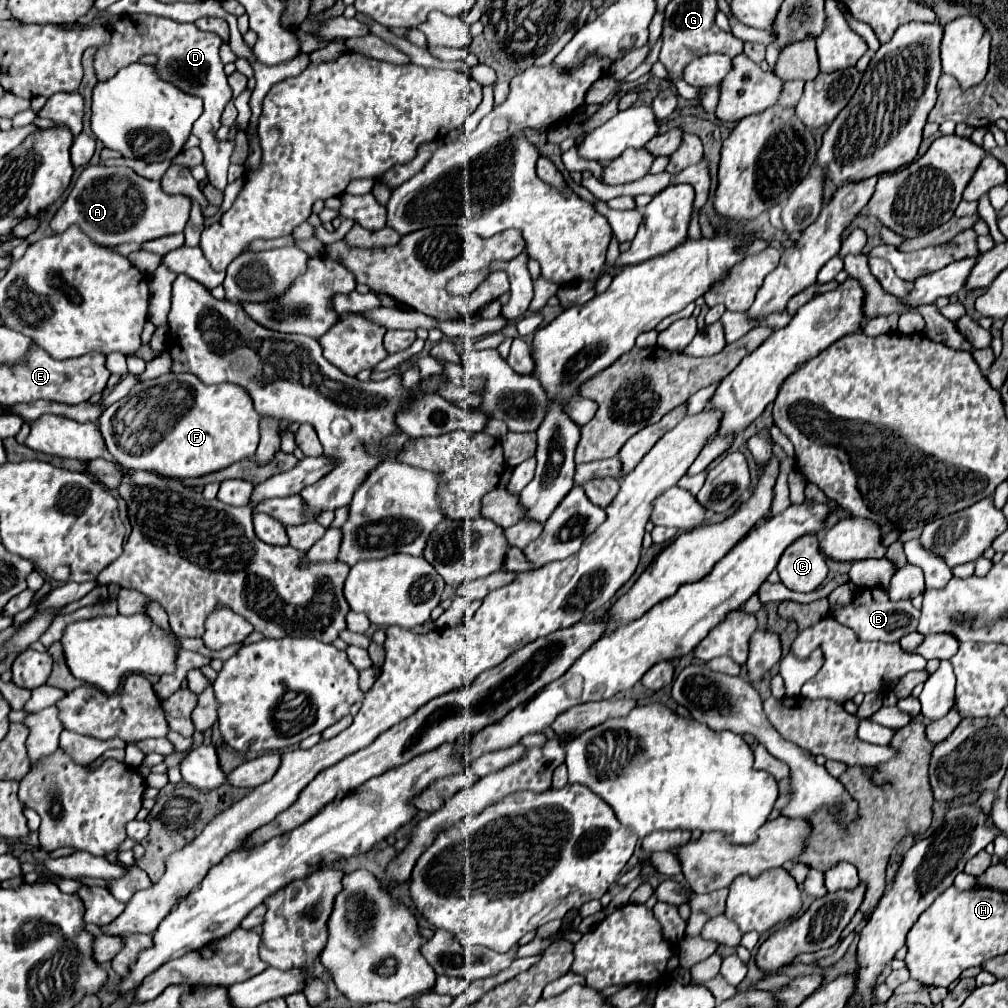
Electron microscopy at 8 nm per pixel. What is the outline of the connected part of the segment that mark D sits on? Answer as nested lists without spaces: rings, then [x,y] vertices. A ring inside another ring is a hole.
[[[132,14],[132,16],[106,16],[102,26],[110,32],[112,40],[104,46],[98,46],[94,52],[94,72],[98,82],[112,78],[120,68],[138,62],[146,54],[154,54],[158,60],[154,62],[156,72],[166,82],[172,82],[176,88],[184,90],[186,94],[198,96],[204,102],[204,112],[194,124],[194,134],[202,140],[200,150],[204,154],[204,168],[208,170],[208,184],[216,186],[220,192],[226,188],[226,172],[230,166],[230,154],[234,142],[216,142],[214,132],[218,130],[218,118],[226,102],[232,98],[232,90],[228,88],[224,66],[220,62],[220,36],[212,32],[202,32],[194,24],[180,24],[164,16],[152,14]]]

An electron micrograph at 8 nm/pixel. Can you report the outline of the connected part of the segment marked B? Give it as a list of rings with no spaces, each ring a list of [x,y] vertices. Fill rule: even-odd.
[[[862,586],[862,588],[856,588],[856,594],[852,598],[852,606],[844,606],[840,610],[834,610],[832,616],[834,616],[836,622],[840,622],[844,626],[850,626],[854,630],[854,634],[864,642],[870,642],[870,640],[898,642],[904,634],[916,630],[920,610],[916,610],[910,604],[910,600],[892,602],[888,598],[888,592],[884,588],[880,588],[880,586],[874,586],[874,588]]]

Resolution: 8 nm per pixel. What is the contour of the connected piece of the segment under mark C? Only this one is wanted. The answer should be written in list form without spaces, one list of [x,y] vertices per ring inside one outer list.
[[[810,534],[806,538],[798,538],[792,546],[788,546],[776,570],[786,588],[794,592],[816,590],[828,574],[826,560],[818,550],[816,536]]]

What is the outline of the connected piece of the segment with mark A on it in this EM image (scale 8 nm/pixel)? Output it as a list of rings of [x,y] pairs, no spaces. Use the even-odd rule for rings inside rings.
[[[88,166],[76,180],[72,192],[52,218],[50,226],[54,232],[64,232],[72,224],[78,224],[84,234],[102,246],[118,246],[124,242],[144,244],[148,240],[182,232],[188,222],[188,214],[190,198],[182,194],[166,194],[160,188],[160,182],[146,180],[126,166]],[[112,178],[116,180],[116,186],[112,186]],[[122,182],[128,182],[128,186],[124,188]]]

